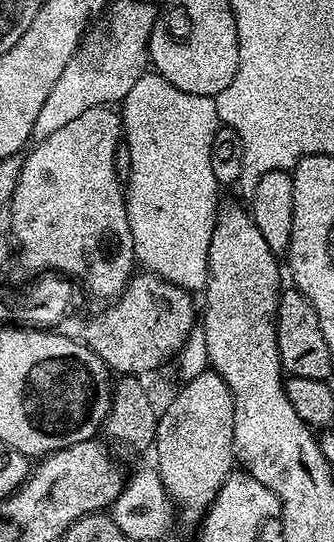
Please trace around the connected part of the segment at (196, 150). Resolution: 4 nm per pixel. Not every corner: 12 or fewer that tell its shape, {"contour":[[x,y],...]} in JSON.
{"contour":[[145,72],[119,105],[133,256],[204,290],[207,95]]}

